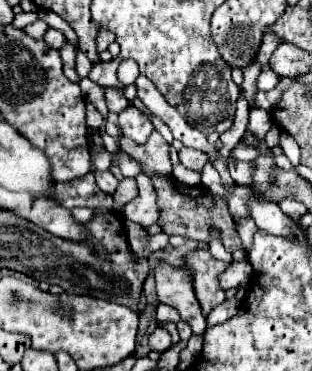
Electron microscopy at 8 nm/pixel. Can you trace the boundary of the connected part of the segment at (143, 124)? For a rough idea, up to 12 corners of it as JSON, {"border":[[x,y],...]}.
{"border":[[132,105],[118,115],[122,135],[146,143],[150,117]]}

